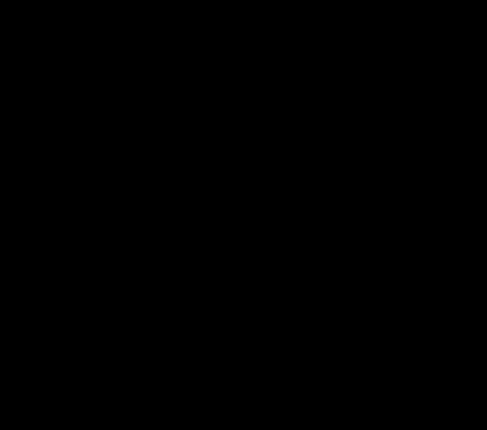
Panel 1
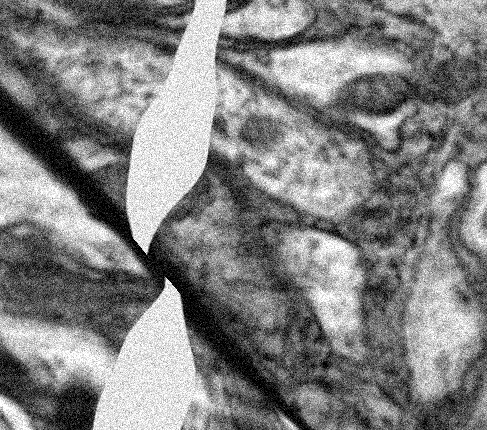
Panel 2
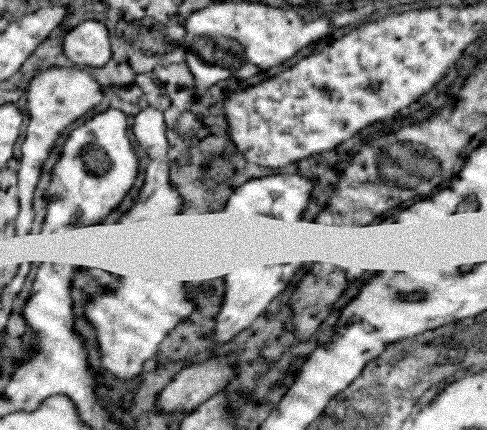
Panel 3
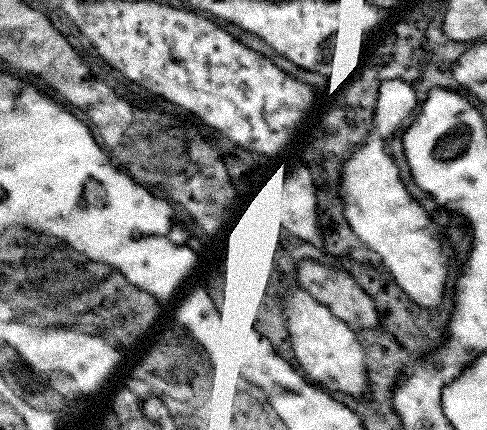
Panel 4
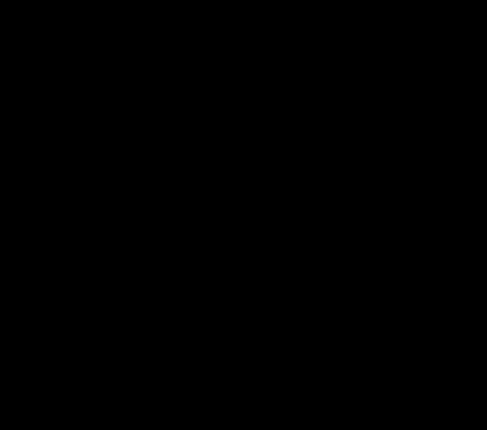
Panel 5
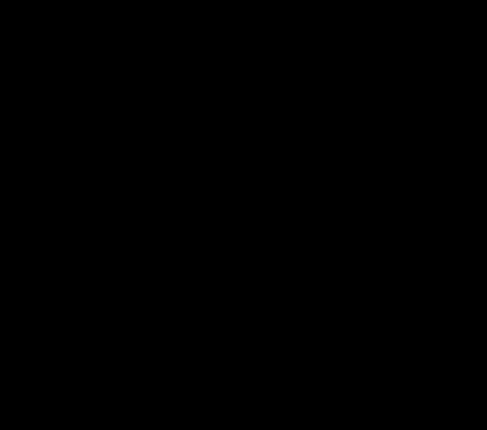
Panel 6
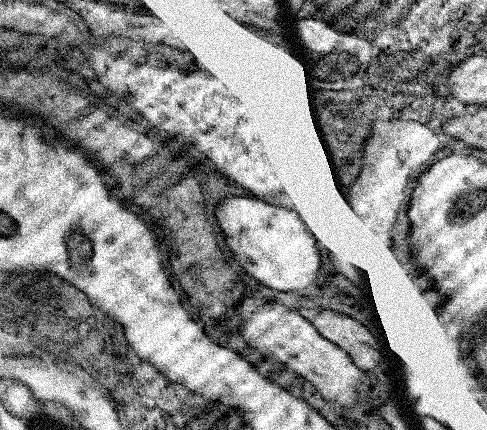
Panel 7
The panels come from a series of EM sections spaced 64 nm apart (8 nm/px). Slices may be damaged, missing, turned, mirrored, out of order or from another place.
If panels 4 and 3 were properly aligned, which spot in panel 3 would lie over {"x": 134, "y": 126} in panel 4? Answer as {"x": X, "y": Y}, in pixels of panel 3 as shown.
{"x": 429, "y": 150}

